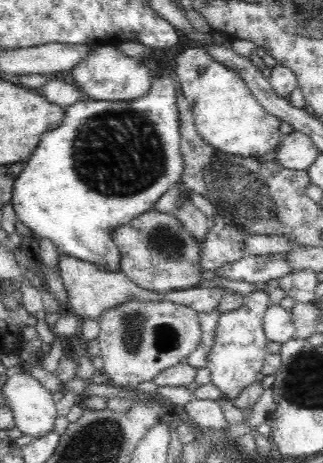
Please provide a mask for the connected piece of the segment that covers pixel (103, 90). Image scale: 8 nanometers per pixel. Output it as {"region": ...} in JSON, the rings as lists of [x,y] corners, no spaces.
{"region":[[[99,45],[91,48],[85,60],[71,68],[75,86],[84,97],[103,101],[131,101],[141,98],[150,88],[153,77],[139,59],[123,54],[115,45]]]}

